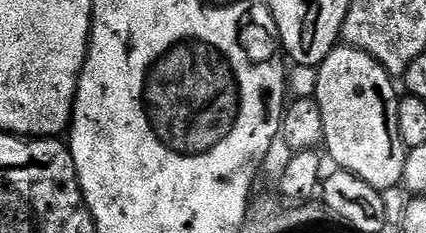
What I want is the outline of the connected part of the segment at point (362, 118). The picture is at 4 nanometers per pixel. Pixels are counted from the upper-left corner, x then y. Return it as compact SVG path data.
M336 46L319 65L317 75L319 77L315 80L313 99L319 103L321 110L323 144L328 154L339 163L336 165L342 171L352 172L379 192L387 194L390 193L390 188L398 189L403 182L409 149L403 145L397 126L397 110L401 96L400 93L395 93L396 81L368 52L350 46Z

